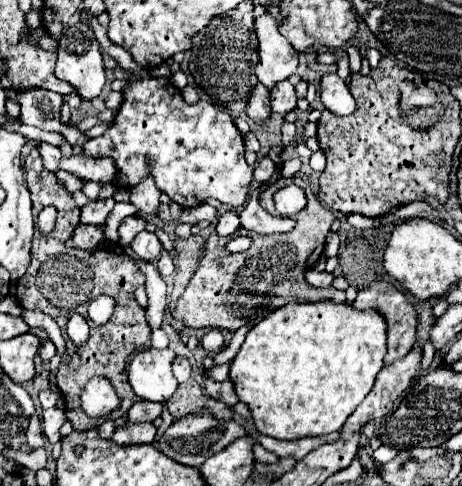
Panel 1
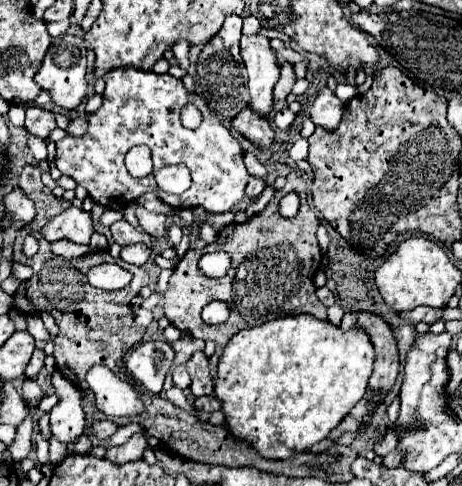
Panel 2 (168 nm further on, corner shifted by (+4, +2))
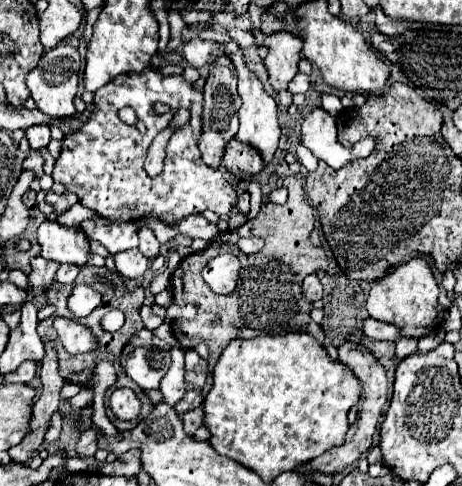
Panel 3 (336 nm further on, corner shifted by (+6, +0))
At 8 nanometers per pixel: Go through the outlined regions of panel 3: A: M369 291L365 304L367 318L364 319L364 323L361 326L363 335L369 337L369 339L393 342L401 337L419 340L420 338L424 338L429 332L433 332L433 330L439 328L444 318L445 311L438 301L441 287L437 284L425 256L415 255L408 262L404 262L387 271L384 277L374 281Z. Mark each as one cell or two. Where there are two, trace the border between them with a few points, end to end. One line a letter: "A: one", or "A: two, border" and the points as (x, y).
A: two, border (367, 316), (393, 324), (400, 336)

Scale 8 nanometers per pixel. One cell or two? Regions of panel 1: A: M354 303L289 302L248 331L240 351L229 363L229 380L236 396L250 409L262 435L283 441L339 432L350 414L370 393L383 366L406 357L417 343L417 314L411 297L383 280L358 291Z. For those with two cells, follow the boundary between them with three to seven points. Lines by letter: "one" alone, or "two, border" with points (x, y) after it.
A: two, border (351, 305), (357, 310), (373, 309), (383, 319), (386, 338), (383, 365)

